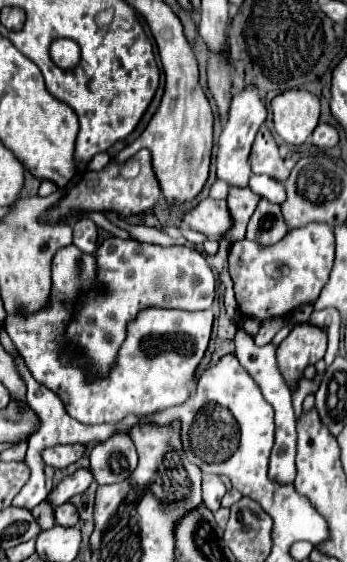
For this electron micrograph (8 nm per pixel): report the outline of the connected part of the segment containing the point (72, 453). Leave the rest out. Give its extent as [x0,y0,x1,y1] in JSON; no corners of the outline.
[43,444,85,468]

